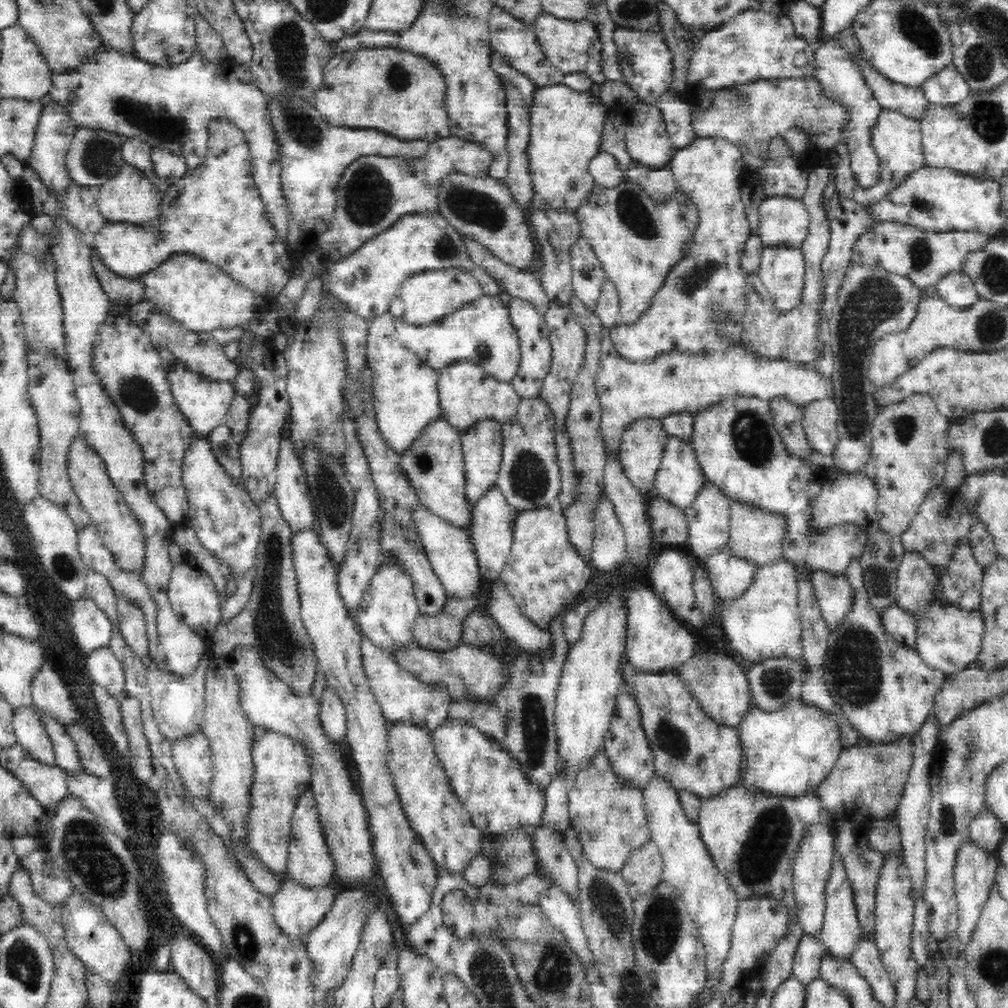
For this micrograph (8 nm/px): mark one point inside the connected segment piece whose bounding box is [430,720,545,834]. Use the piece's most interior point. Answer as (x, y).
(487, 782)

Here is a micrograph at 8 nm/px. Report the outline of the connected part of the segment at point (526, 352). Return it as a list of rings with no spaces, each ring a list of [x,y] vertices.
[[[514,299],[507,307],[508,320],[517,338],[519,361],[514,376],[508,381],[520,399],[539,398],[551,366],[549,328],[545,321],[545,306]]]

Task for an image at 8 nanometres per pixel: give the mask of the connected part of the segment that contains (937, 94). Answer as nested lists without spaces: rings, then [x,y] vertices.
[[[950,64],[925,76],[917,85],[924,96],[936,104],[958,104],[970,94],[966,81]]]

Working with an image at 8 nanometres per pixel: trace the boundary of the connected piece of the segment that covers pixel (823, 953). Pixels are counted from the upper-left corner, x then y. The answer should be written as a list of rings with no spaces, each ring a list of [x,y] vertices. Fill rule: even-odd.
[[[804,931],[791,962],[791,976],[800,984],[808,984],[820,976],[820,968],[827,957],[827,947],[819,935]]]

